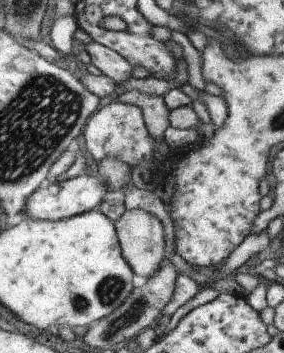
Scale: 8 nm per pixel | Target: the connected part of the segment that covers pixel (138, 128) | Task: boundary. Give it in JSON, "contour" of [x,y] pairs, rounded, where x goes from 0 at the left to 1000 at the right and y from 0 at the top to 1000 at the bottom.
{"contour":[[[391,286],[373,300],[349,306],[335,323],[303,340],[289,382],[299,419],[342,467],[384,442],[419,448],[454,476],[468,476],[475,465],[496,465],[496,459],[546,465],[546,453],[539,453],[546,402],[518,380],[496,312],[468,295]]]}

